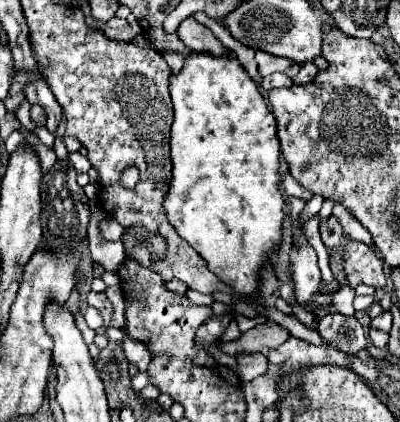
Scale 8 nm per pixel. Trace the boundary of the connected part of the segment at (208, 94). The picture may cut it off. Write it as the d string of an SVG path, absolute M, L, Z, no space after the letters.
M191 53L177 75L169 79L175 121L171 125L173 183L167 195L165 211L177 233L201 253L209 269L227 281L243 297L257 291L259 269L273 247L281 241L281 223L285 201L279 189L279 139L275 117L269 111L257 83L245 67L233 57L215 57L211 53Z

